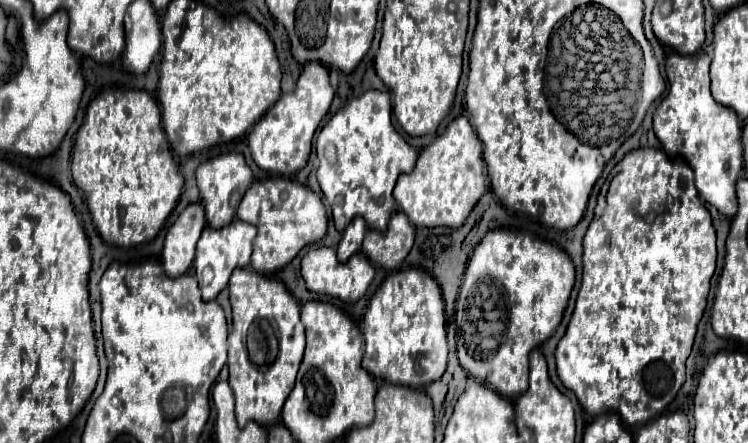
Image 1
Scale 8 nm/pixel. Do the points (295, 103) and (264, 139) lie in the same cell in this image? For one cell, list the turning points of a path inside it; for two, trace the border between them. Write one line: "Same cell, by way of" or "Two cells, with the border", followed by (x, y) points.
Same cell, by way of (277, 125), (263, 129)

